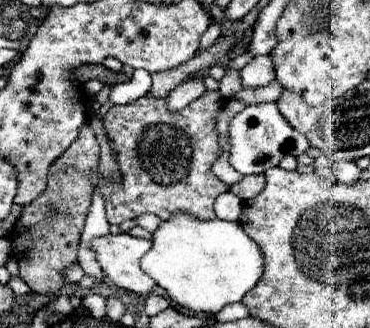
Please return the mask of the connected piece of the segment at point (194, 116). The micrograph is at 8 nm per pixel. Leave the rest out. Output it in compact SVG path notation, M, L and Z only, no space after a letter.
M208 90L172 114L166 106L166 98L154 98L148 92L132 104L114 106L104 116L112 152L122 174L118 184L102 184L110 224L122 224L146 212L158 218L170 218L176 210L188 210L200 220L214 218L214 200L230 190L210 170L220 154L216 114L222 102L220 92Z

